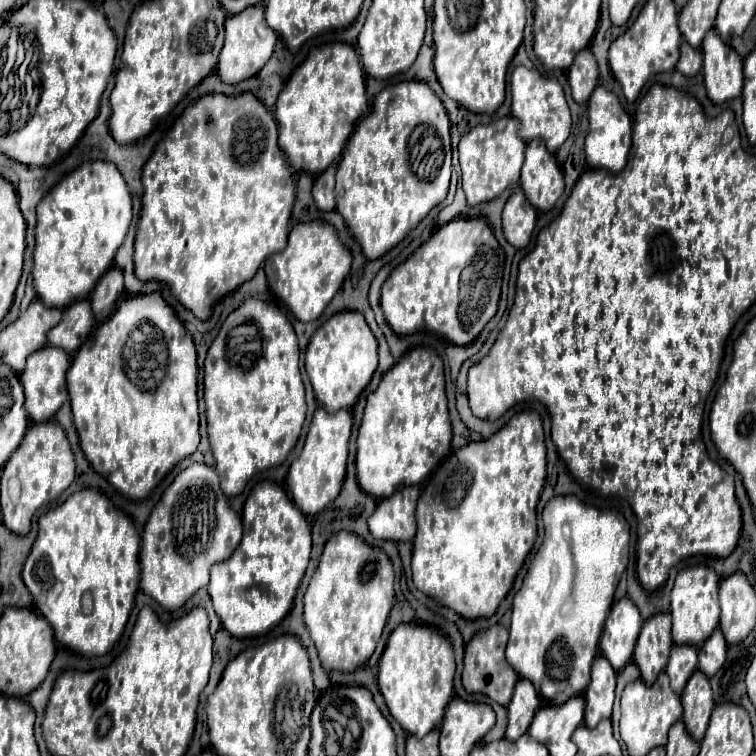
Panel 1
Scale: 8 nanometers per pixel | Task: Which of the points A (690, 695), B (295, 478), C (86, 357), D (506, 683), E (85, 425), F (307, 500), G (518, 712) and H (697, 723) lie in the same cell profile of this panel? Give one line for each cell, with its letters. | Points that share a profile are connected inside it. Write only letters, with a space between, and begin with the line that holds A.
A H
B F
C E
D
G

